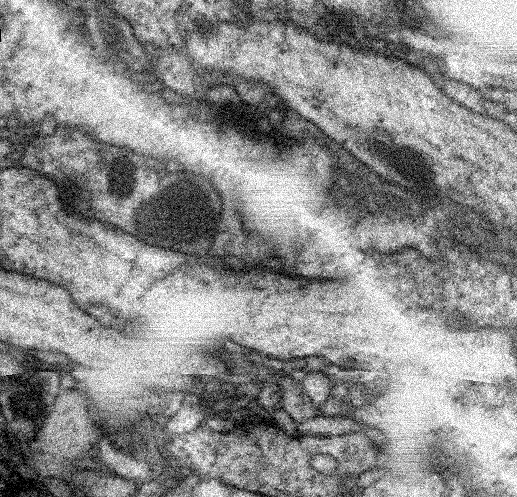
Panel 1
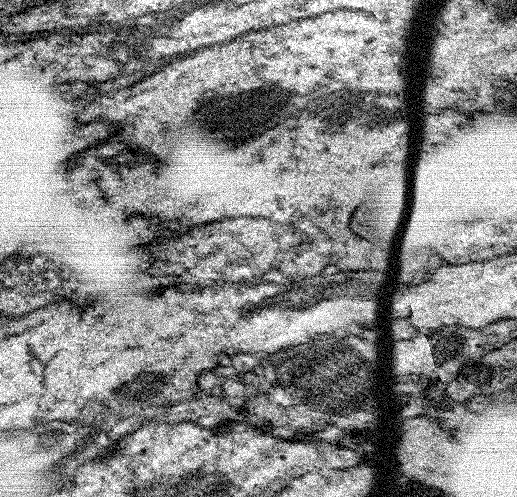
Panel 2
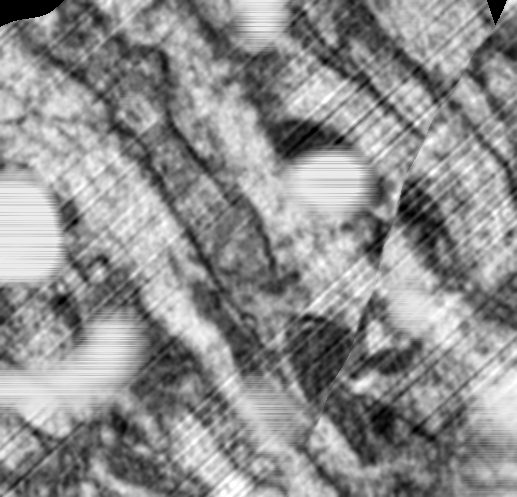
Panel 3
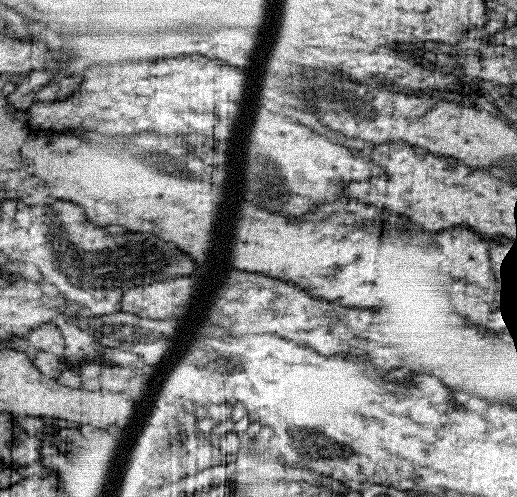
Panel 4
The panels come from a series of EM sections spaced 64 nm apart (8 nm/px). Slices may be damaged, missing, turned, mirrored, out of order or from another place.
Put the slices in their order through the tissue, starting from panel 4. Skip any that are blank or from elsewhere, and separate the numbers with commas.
4, 2, 3, 1

